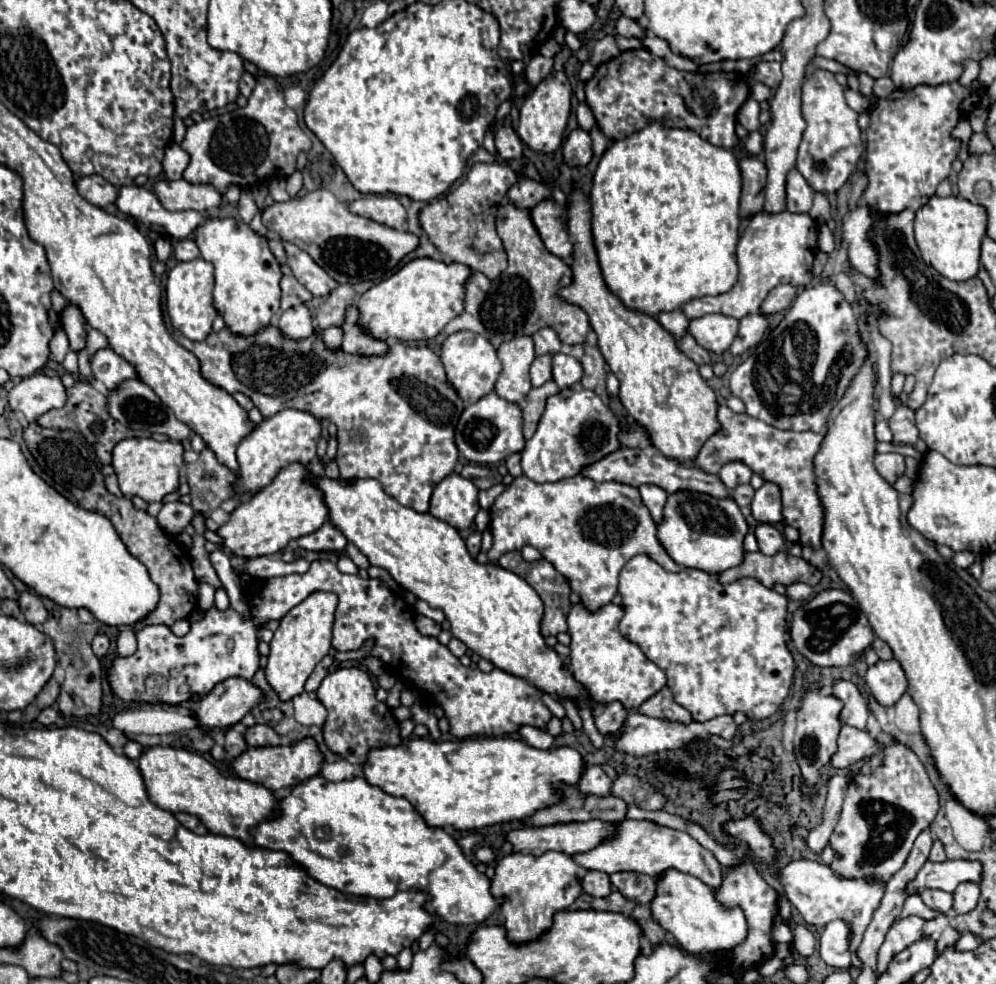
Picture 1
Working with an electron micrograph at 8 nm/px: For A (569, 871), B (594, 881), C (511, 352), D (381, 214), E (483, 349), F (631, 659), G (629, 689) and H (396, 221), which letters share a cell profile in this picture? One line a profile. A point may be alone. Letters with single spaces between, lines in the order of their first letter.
A
B
C
D H
E
F G

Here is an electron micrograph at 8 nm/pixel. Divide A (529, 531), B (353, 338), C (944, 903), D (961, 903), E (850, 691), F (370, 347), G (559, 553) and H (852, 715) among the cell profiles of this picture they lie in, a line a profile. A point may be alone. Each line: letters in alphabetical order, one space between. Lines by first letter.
A G
B F
C
D
E H

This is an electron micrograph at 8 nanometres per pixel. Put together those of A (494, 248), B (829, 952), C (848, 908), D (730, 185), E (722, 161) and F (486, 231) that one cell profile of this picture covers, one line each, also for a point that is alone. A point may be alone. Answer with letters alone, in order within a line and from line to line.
A F
B
C
D E

